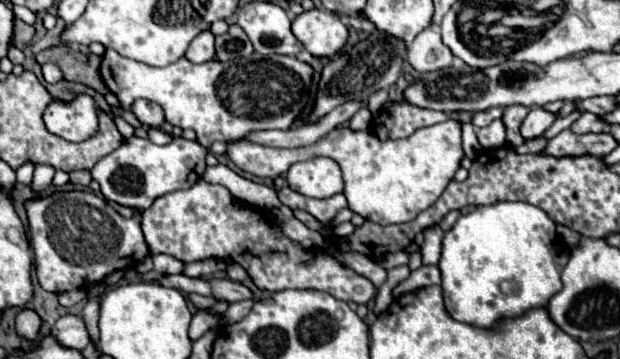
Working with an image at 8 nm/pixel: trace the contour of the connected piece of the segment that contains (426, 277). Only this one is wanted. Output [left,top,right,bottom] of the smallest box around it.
[392,265,440,297]

